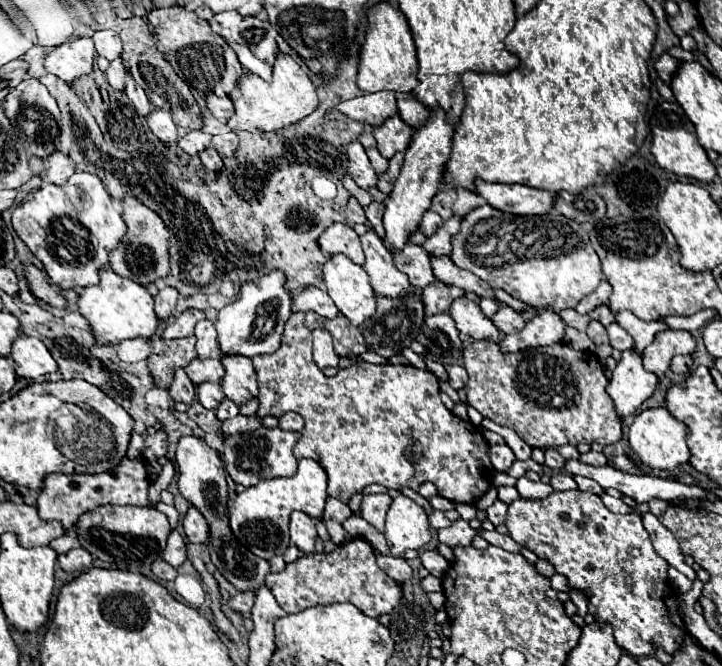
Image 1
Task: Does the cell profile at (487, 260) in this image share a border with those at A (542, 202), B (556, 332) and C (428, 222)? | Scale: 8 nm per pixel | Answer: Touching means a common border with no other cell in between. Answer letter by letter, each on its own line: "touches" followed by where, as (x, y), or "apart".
A: touches (516, 214)
B: touches (548, 309)
C: apart

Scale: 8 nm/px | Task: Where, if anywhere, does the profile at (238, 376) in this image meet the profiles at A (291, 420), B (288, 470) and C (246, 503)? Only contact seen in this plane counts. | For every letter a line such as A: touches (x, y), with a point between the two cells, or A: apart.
A: apart
B: apart
C: apart

